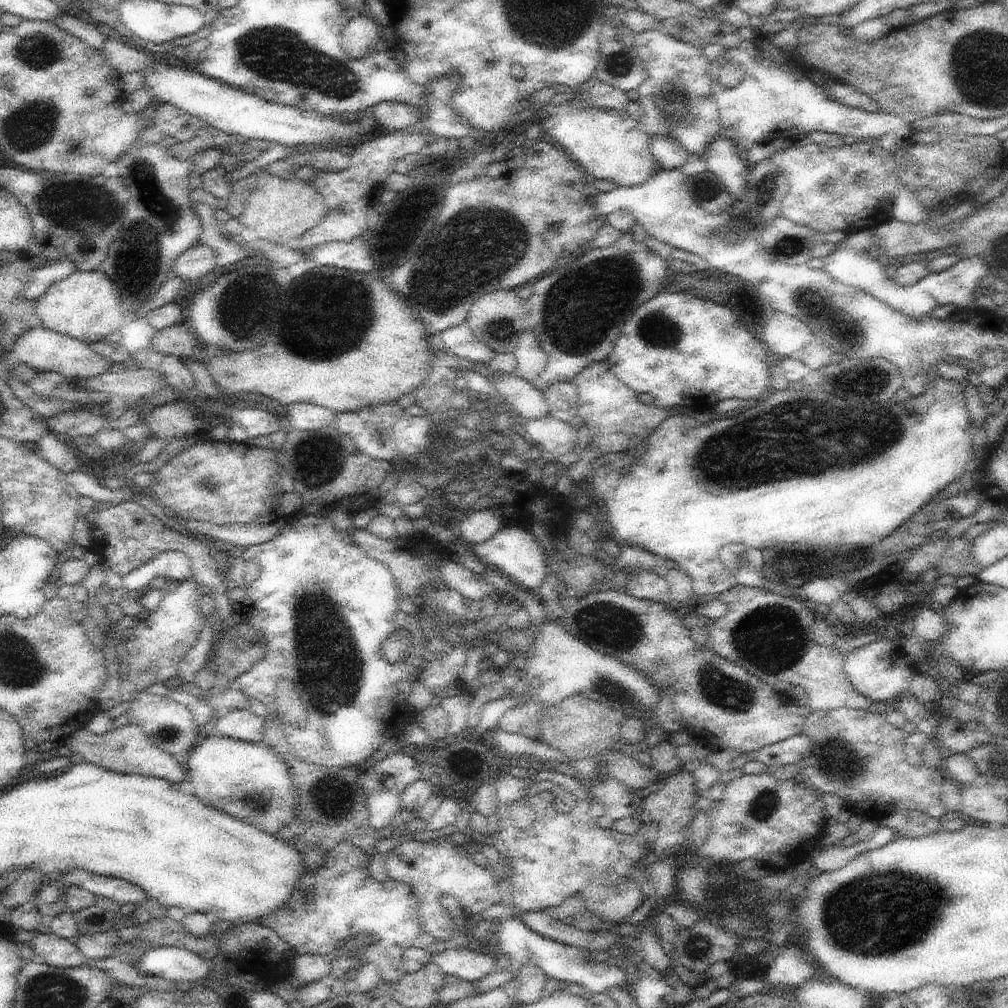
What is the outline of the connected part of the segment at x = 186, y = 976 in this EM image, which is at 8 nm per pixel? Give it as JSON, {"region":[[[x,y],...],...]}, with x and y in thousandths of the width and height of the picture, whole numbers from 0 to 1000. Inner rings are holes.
{"region":[[[162,938],[147,941],[135,956],[137,964],[175,974],[208,971],[212,958],[204,950],[184,940]]]}

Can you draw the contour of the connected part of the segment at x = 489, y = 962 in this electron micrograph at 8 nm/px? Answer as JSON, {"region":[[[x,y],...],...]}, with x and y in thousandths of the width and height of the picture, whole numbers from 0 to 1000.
{"region":[[[452,940],[432,944],[429,953],[445,968],[473,974],[494,961],[493,951],[481,946],[471,945],[468,941]]]}

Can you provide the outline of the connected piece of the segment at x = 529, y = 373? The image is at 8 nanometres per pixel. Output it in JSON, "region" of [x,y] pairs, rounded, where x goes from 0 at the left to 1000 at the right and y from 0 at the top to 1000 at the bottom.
{"region":[[[524,322],[522,329],[516,334],[509,351],[513,357],[513,371],[531,382],[532,377],[536,375],[536,371],[542,365],[543,353],[532,337],[528,322]]]}

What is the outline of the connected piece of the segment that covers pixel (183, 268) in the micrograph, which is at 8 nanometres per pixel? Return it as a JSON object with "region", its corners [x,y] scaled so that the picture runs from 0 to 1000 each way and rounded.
{"region":[[[197,240],[181,250],[181,254],[174,258],[172,272],[181,276],[184,281],[194,280],[212,268],[214,256],[216,254],[208,244]]]}

